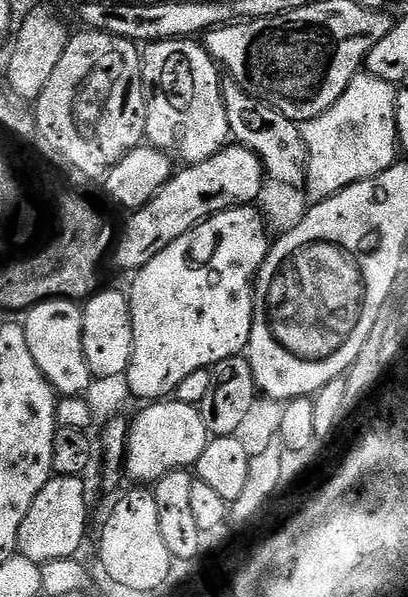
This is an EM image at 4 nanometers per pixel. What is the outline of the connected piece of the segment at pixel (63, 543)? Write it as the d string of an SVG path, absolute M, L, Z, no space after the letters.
M81 477L50 478L49 483L36 495L24 523L18 532L18 553L43 566L47 561L59 561L65 557L73 558L74 552L87 540L86 514L88 508L84 501L84 483Z

